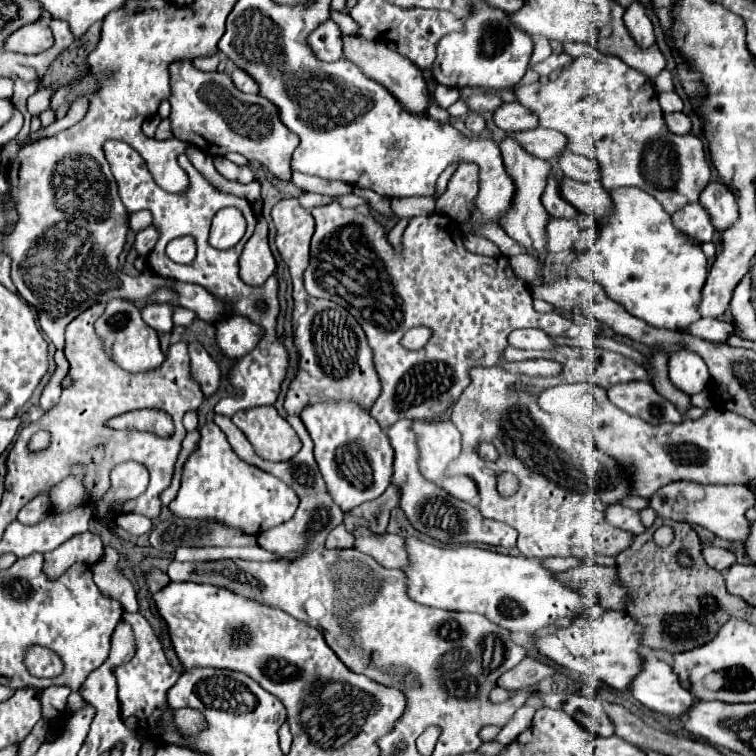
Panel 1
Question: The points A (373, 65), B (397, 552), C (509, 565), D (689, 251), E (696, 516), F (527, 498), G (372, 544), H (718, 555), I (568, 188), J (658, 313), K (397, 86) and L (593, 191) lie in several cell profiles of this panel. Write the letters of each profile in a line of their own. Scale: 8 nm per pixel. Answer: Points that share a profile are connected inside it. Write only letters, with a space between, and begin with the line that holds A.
A K
B G
C
D J
E
F
H
I L

